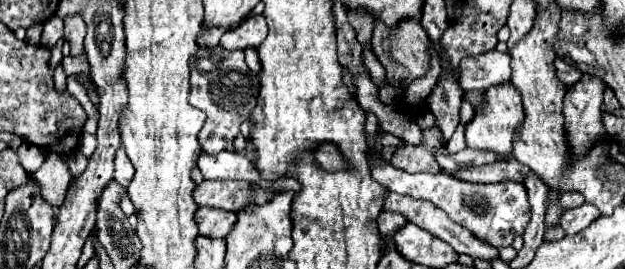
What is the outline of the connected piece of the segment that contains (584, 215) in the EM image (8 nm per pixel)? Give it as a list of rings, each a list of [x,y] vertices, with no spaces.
[[[584,203],[576,209],[564,211],[562,219],[560,219],[560,227],[564,229],[566,235],[574,235],[574,233],[586,229],[594,219],[598,219],[598,215],[600,215],[600,211],[594,205]]]

